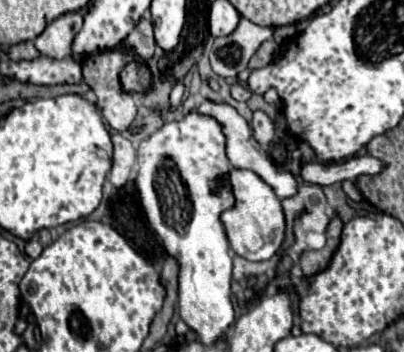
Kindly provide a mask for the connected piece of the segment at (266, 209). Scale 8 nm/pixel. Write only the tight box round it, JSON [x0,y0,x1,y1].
[220,169,286,261]

